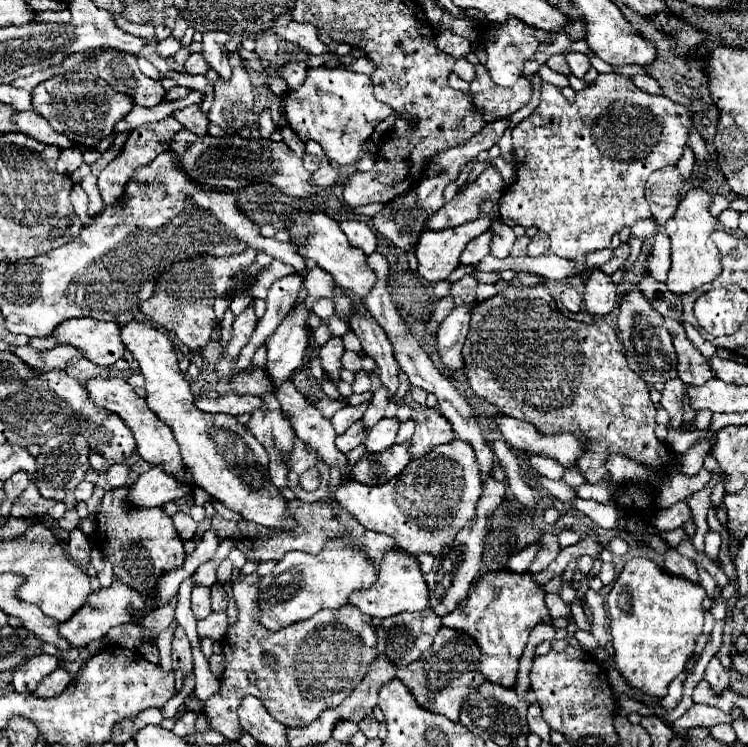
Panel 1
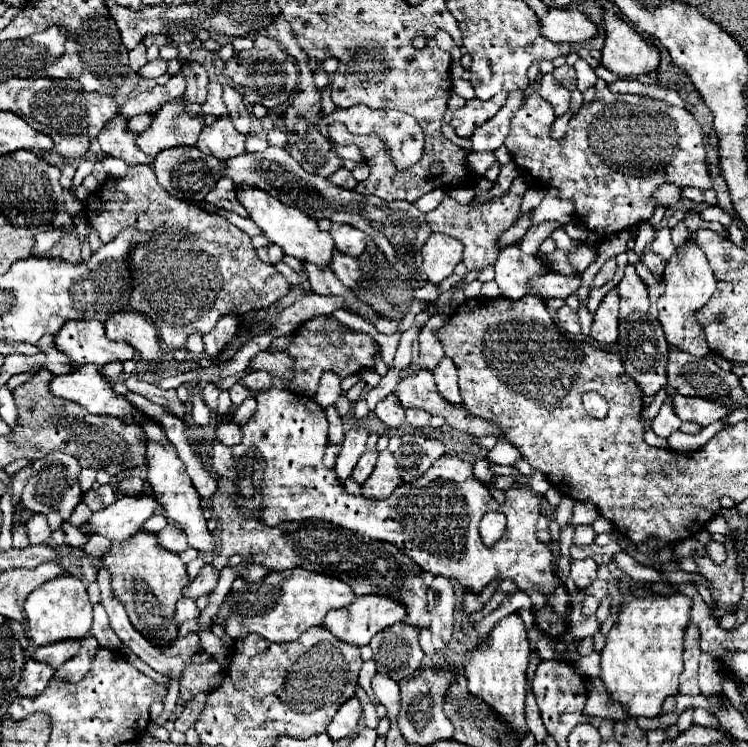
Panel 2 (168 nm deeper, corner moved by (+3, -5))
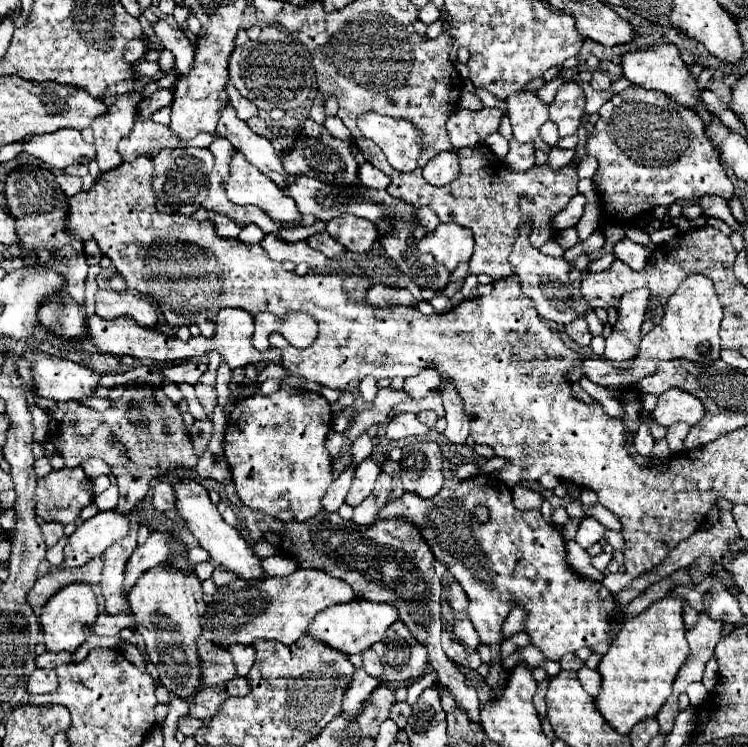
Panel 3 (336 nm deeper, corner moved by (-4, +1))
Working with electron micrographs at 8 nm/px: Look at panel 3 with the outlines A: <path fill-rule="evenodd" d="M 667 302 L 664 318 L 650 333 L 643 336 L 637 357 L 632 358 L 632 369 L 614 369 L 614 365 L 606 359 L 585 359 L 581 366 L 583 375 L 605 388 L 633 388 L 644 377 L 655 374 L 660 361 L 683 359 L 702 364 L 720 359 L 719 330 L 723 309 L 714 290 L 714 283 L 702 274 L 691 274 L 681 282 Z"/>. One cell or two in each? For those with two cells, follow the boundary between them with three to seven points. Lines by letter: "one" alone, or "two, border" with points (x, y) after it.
A: one

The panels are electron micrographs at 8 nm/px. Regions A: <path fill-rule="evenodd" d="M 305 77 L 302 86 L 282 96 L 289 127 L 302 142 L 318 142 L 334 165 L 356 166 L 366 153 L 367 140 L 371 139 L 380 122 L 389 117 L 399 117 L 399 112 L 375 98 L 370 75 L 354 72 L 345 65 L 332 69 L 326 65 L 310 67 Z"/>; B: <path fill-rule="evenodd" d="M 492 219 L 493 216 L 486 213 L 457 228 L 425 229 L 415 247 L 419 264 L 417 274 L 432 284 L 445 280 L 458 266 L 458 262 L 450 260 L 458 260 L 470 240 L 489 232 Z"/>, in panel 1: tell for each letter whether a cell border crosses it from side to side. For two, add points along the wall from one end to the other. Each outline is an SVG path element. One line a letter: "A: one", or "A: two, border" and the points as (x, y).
A: one
B: one

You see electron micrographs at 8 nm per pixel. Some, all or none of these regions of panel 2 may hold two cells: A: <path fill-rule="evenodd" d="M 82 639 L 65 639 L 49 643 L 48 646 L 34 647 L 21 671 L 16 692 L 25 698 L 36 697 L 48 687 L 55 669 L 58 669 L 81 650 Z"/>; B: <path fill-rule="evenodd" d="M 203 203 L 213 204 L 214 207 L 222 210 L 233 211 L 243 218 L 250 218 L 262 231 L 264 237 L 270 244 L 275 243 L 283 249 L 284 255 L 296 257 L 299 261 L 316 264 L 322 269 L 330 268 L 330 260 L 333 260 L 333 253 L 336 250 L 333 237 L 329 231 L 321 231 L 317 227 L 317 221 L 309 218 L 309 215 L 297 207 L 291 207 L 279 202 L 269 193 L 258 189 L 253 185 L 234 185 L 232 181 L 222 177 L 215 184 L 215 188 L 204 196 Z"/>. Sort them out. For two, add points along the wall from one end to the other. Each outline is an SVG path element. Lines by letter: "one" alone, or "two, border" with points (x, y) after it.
A: two, border (29, 656), (38, 661), (47, 662), (55, 668)
B: two, border (235, 185), (236, 198), (249, 216)

